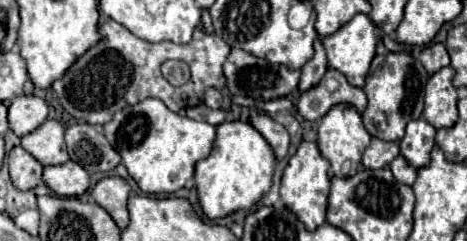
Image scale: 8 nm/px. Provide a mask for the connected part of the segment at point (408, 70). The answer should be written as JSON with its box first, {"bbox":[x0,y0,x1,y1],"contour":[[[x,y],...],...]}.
{"bbox":[363,52,429,142],"contour":[[[387,52],[383,62],[373,72],[369,72],[367,84],[363,88],[369,100],[363,112],[363,124],[367,132],[383,140],[395,140],[395,142],[401,140],[407,122],[421,118],[427,80],[429,80],[427,70],[409,52]]]}

